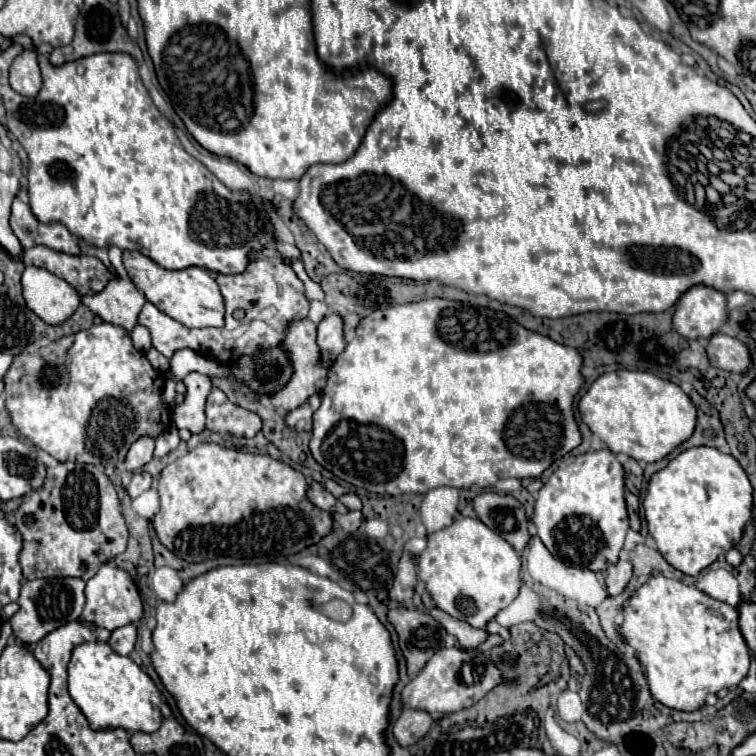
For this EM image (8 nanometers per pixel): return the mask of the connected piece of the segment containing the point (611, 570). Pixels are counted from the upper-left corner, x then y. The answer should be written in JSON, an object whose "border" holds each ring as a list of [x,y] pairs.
{"border":[[[624,548],[620,552],[620,560],[612,566],[608,566],[608,576],[606,576],[606,586],[608,586],[608,592],[610,596],[618,596],[624,592],[624,588],[628,586],[630,578],[634,574],[634,568],[632,568],[632,560],[630,560],[630,550]]]}

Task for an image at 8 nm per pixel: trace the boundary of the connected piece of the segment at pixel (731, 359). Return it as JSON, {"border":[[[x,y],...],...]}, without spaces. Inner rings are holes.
{"border":[[[714,334],[706,346],[706,352],[714,366],[728,372],[744,374],[752,364],[750,348],[742,344],[738,338],[732,338],[726,334]]]}

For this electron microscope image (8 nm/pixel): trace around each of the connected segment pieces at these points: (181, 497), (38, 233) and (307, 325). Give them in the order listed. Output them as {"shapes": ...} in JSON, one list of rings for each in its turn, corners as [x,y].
{"shapes":[[[[200,444],[162,470],[158,482],[160,512],[152,518],[152,524],[160,542],[186,562],[204,562],[218,556],[238,558],[244,564],[278,562],[318,544],[334,530],[332,514],[316,508],[306,498],[308,488],[302,472],[282,460],[224,448],[220,444]]],[[[22,190],[16,196],[16,202],[12,204],[12,230],[18,236],[18,240],[22,242],[24,248],[36,246],[36,244],[44,244],[52,250],[64,252],[64,254],[80,254],[78,242],[76,238],[68,232],[66,226],[62,224],[42,224],[38,222],[38,218],[32,214],[30,210],[30,202],[28,202],[28,192]]],[[[302,318],[302,320],[294,320],[288,330],[286,330],[286,338],[282,342],[284,350],[288,350],[290,358],[292,358],[292,364],[294,364],[294,376],[292,380],[288,382],[288,386],[284,390],[280,390],[280,394],[276,394],[276,398],[270,398],[270,402],[274,406],[284,406],[288,410],[296,410],[298,406],[302,406],[310,396],[314,394],[320,394],[326,386],[326,380],[328,380],[328,370],[332,366],[334,360],[330,360],[330,364],[322,364],[322,352],[320,352],[320,346],[316,342],[316,324],[308,318]]]]}

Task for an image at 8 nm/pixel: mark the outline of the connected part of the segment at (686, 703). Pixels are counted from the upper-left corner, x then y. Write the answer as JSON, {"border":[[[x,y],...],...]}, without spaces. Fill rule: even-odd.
{"border":[[[654,574],[638,588],[636,596],[630,598],[630,606],[624,608],[624,624],[620,626],[620,632],[644,664],[652,696],[668,708],[694,712],[706,704],[708,694],[732,690],[748,676],[750,650],[738,628],[738,610],[710,598],[698,588],[684,586],[682,582],[664,578],[662,574]]]}

